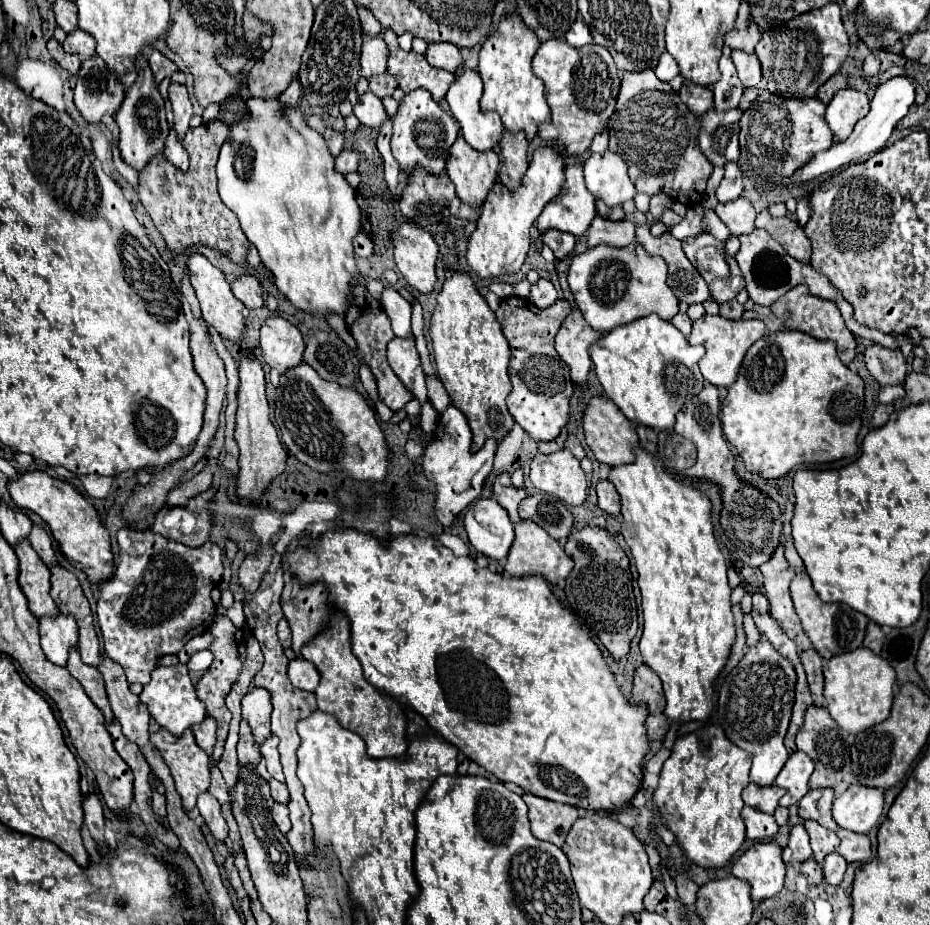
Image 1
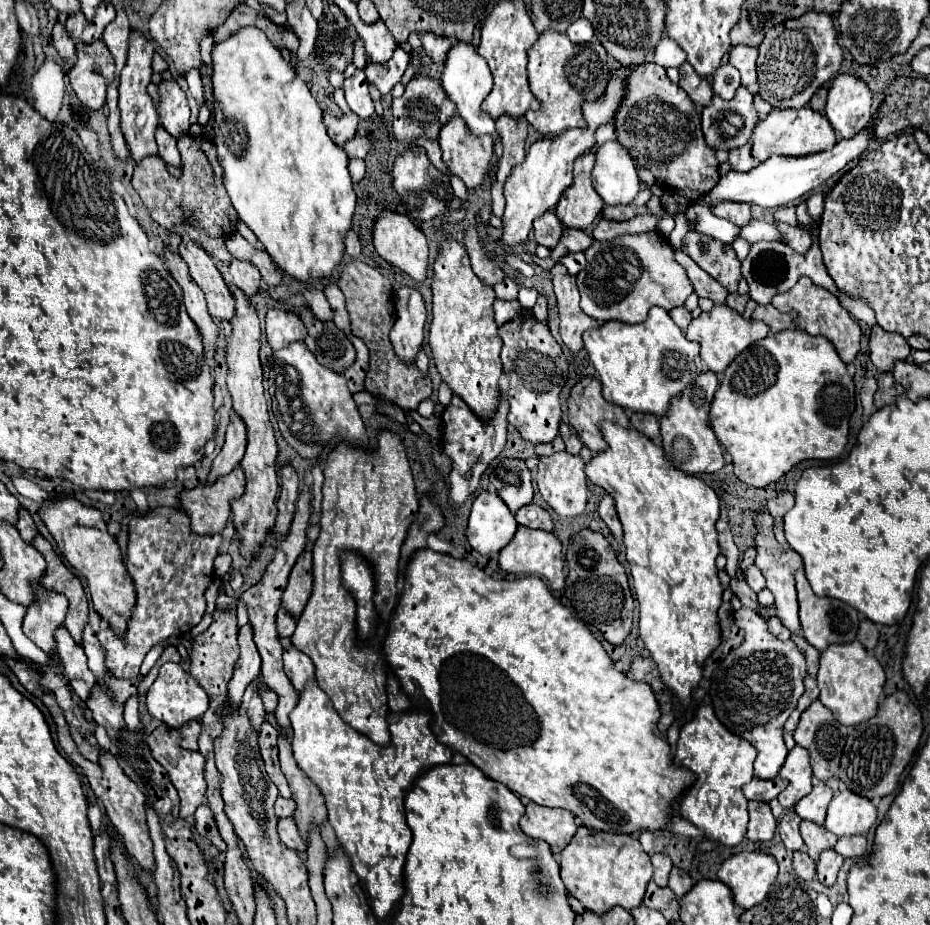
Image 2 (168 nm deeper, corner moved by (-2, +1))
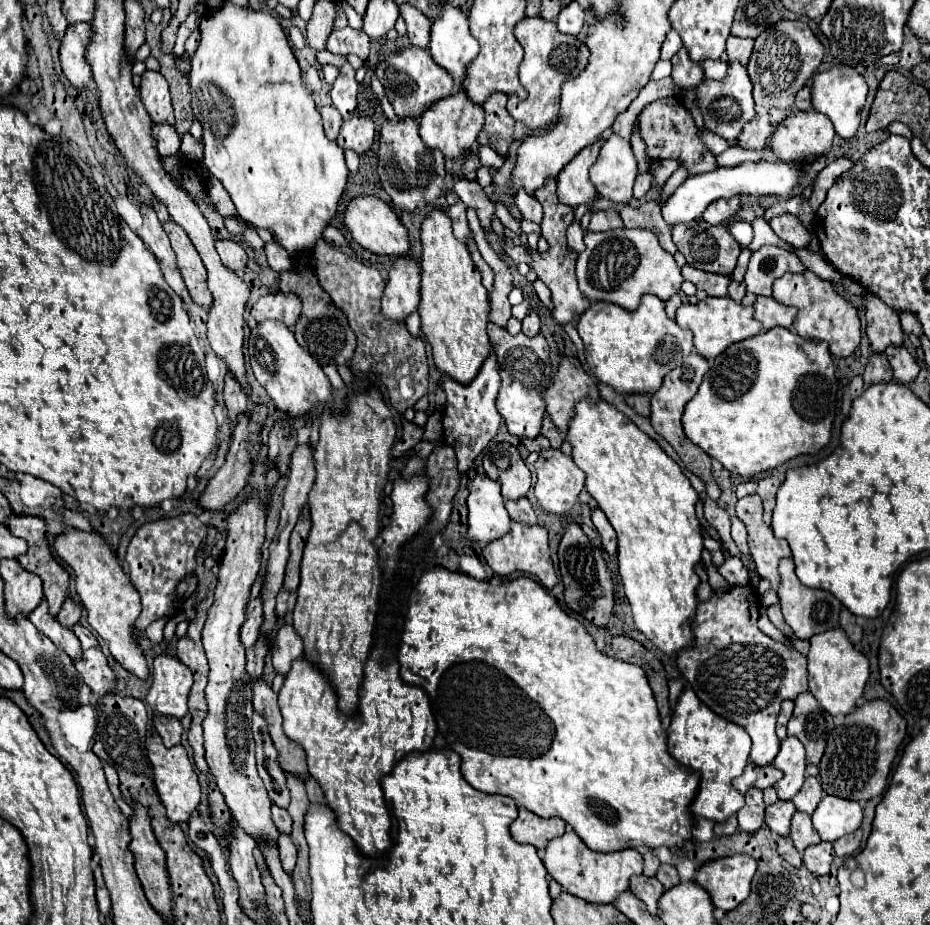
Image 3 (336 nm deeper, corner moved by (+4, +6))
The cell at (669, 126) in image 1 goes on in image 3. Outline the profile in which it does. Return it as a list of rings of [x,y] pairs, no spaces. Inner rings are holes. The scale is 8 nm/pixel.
[[[662,98],[648,104],[638,116],[638,134],[644,140],[650,158],[672,158],[680,162],[680,166],[688,168],[690,176],[710,172],[718,166],[714,154],[702,144],[694,118],[676,98]]]

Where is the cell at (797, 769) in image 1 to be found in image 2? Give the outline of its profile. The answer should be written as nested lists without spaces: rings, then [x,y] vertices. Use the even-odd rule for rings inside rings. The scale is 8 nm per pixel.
[[[796,745],[792,751],[788,751],[786,763],[780,769],[780,777],[788,779],[788,787],[778,795],[778,801],[784,809],[792,809],[812,791],[812,769],[808,751],[804,747]]]

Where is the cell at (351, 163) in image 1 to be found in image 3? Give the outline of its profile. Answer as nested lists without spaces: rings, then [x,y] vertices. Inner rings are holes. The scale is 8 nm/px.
[[[352,118],[352,120],[344,120],[342,128],[340,128],[340,136],[338,136],[338,146],[342,146],[344,150],[350,148],[358,154],[364,154],[372,142],[374,142],[374,122],[372,120],[364,120],[364,118]]]

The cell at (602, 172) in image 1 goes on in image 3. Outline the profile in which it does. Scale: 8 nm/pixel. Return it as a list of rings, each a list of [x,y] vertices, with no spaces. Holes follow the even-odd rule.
[[[612,134],[600,148],[598,160],[596,164],[590,168],[590,182],[596,186],[596,192],[606,198],[612,200],[614,204],[628,204],[628,200],[632,198],[632,186],[636,180],[638,168],[636,168],[636,158],[632,154],[632,148],[626,140],[622,140],[620,136]]]

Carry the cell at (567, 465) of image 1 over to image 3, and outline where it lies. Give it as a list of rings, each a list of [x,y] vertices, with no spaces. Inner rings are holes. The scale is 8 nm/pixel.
[[[542,450],[536,464],[534,496],[538,504],[552,514],[566,514],[584,488],[584,472],[560,450]]]

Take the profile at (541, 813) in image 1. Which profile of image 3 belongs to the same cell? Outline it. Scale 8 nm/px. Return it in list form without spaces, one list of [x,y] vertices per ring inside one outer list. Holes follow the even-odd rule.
[[[526,808],[518,810],[518,818],[510,826],[510,834],[520,844],[532,844],[536,848],[546,848],[548,842],[556,836],[562,836],[566,830],[564,820],[558,818],[540,818]]]

